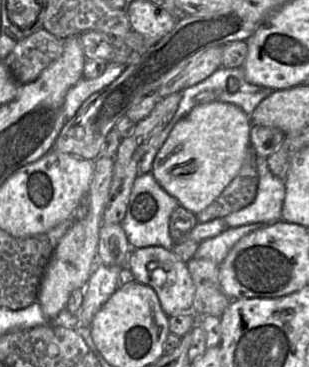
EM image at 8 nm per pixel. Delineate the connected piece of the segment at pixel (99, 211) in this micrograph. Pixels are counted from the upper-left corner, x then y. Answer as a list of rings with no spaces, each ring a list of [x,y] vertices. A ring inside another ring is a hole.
[[[98,156],[93,164],[94,175],[89,188],[87,215],[84,219],[75,222],[62,236],[49,259],[40,283],[37,300],[44,315],[49,319],[55,318],[66,308],[73,290],[80,289],[84,295],[84,289],[95,265],[98,264],[99,231],[103,222],[103,213],[110,191],[115,161],[114,158]]]

